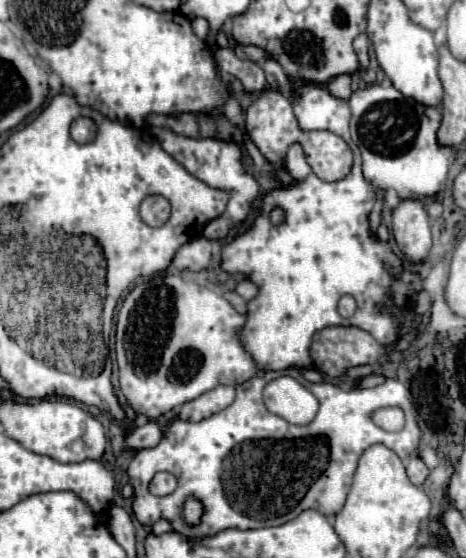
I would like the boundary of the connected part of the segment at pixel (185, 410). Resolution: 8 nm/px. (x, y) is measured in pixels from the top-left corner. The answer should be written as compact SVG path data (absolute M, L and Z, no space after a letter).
M218 386L212 388L210 392L204 392L202 396L198 396L196 400L186 402L180 408L180 418L188 420L188 422L198 422L204 418L210 418L212 414L224 410L226 406L230 406L234 402L234 386Z

